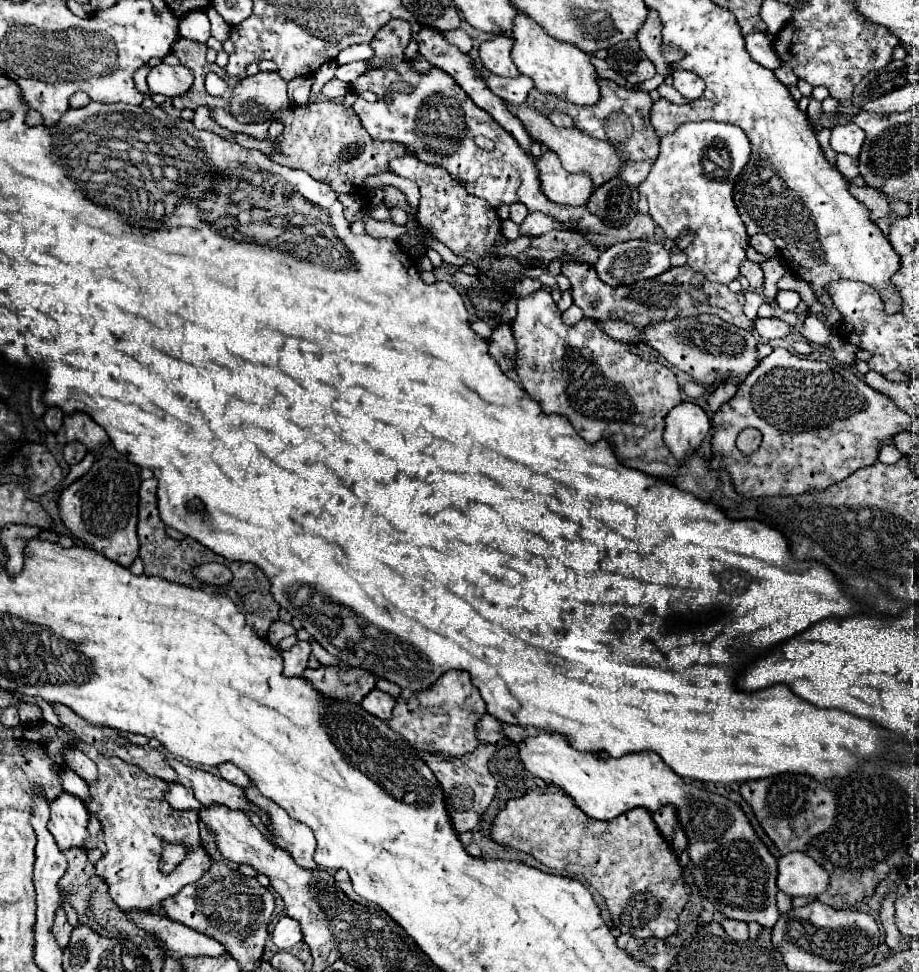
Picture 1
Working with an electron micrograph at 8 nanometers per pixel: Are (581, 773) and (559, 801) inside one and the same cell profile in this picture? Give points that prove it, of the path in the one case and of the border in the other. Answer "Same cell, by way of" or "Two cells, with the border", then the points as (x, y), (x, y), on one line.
Two cells, with the border (547, 784), (555, 785), (562, 789), (562, 791), (565, 791), (574, 800), (574, 803), (592, 819), (611, 821), (617, 817)

